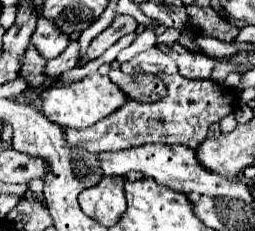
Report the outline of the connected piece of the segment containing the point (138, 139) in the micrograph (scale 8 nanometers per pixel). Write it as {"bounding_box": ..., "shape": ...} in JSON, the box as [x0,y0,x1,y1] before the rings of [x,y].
{"bounding_box":[62,46,236,152],"shape":[[[152,46],[144,54],[134,56],[130,62],[124,62],[122,72],[158,74],[168,86],[166,98],[154,104],[138,104],[134,100],[128,100],[120,110],[116,110],[114,114],[110,114],[108,118],[104,118],[102,122],[96,122],[94,126],[86,130],[62,128],[64,136],[68,138],[68,146],[76,146],[76,150],[88,150],[88,152],[124,150],[124,148],[142,146],[150,142],[184,144],[184,146],[196,148],[202,144],[202,140],[206,140],[208,126],[222,120],[226,114],[234,112],[234,106],[236,106],[236,94],[232,90],[226,90],[222,84],[216,84],[210,78],[204,80],[184,78],[176,62],[160,46]]]}

